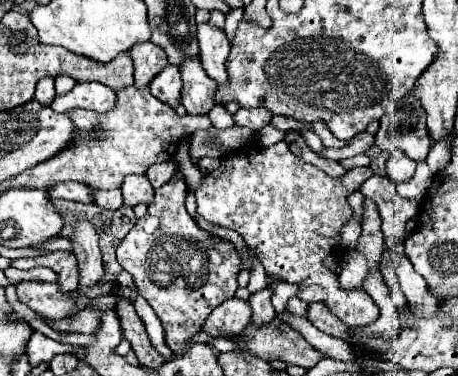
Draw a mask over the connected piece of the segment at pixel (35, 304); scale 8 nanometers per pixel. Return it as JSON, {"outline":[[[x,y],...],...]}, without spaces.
{"outline":[[[20,281],[16,285],[16,293],[24,305],[50,319],[72,317],[84,307],[90,307],[82,297],[72,297],[70,293],[62,293],[56,283]]]}

